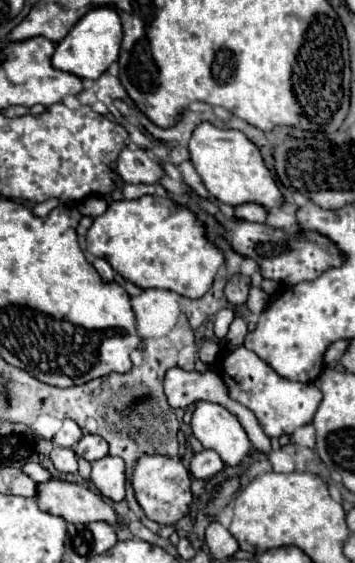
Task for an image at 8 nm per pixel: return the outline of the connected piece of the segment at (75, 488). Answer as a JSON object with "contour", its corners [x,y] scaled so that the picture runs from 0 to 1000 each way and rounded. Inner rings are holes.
{"contour":[[[155,847],[104,858],[99,890],[121,908],[166,915],[211,933],[256,925],[301,925],[318,933],[330,929],[324,908],[273,876],[234,861],[172,854]]]}

